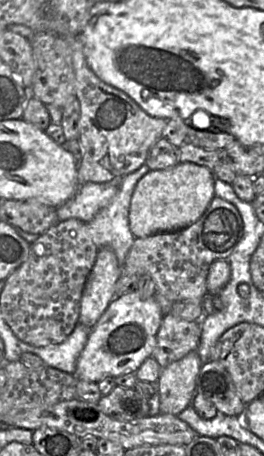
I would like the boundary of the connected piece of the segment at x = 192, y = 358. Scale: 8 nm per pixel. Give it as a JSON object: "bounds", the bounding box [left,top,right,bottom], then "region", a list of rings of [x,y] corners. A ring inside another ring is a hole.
{"bounds":[157,351,202,416],"region":[[[191,351],[161,370],[157,381],[159,413],[177,416],[190,405],[202,365],[198,352]]]}

